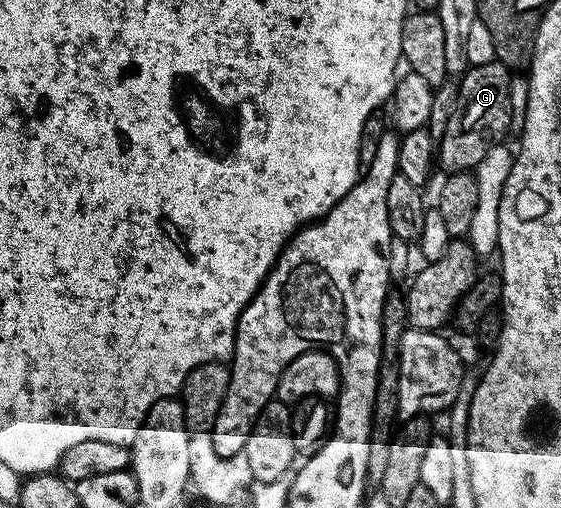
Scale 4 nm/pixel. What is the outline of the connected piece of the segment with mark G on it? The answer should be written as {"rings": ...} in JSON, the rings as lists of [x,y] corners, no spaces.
{"rings":[[[498,60],[489,62],[485,66],[470,66],[462,73],[459,83],[459,104],[455,113],[449,118],[445,134],[437,142],[437,164],[444,168],[444,173],[471,172],[489,154],[494,144],[504,139],[503,135],[511,132],[511,107],[509,106],[509,82],[512,73],[499,63]]]}

